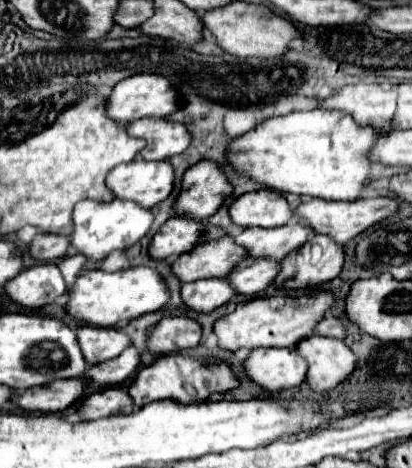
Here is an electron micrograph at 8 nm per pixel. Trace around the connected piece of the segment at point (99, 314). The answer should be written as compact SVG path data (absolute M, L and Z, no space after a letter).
M130 267L116 273L104 273L100 269L86 271L76 277L74 285L68 289L66 311L78 321L100 327L114 327L120 321L130 321L134 317L158 311L168 301L166 285L160 275L150 267Z

